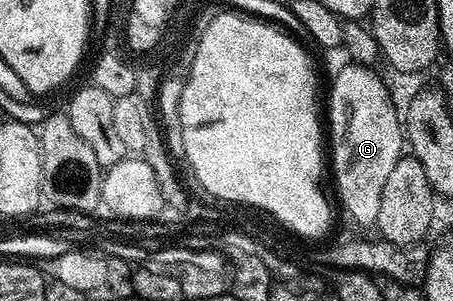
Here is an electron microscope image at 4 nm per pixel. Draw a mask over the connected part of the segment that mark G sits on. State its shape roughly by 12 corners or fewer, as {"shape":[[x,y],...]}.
{"shape":[[375,68],[331,84],[329,168],[343,208],[375,224],[405,155]]}

